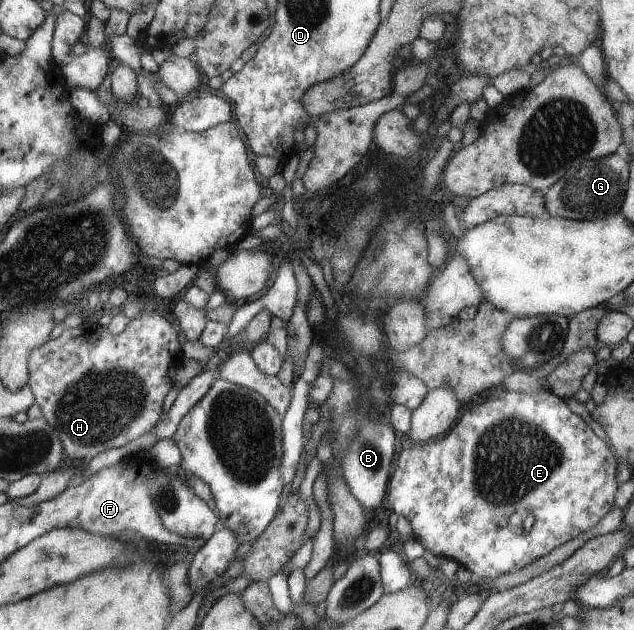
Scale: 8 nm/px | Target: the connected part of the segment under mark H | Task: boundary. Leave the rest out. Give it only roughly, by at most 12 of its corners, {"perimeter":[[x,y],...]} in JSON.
{"perimeter":[[157,312],[84,320],[30,356],[64,458],[160,422],[183,359]]}

